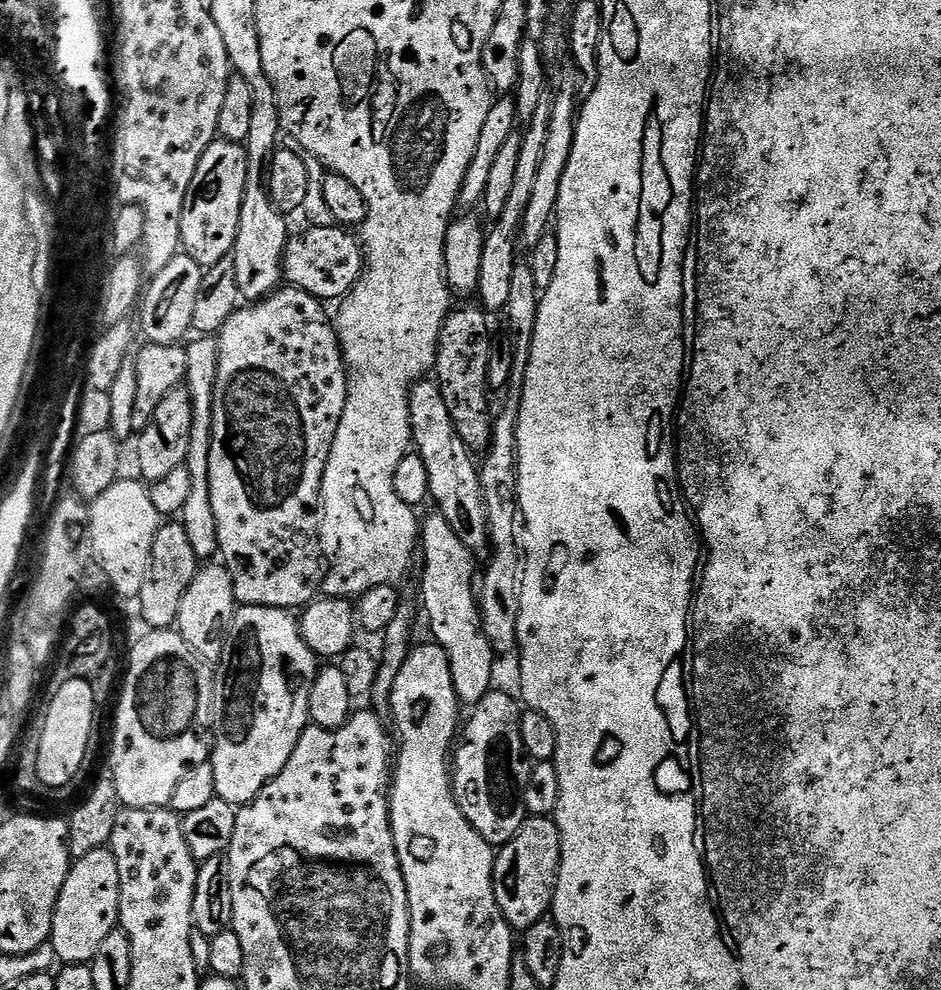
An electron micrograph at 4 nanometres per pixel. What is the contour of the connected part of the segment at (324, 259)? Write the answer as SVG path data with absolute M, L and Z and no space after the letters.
M317 226L301 236L293 235L284 251L283 279L293 288L306 290L321 302L343 301L358 283L366 267L361 241L340 226Z

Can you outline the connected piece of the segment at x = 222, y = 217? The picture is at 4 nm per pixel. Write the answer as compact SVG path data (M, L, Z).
M217 138L198 162L194 182L190 182L182 210L180 243L183 255L194 258L194 262L198 262L205 270L232 255L232 247L238 238L238 222L242 214L247 177L248 149L244 144Z

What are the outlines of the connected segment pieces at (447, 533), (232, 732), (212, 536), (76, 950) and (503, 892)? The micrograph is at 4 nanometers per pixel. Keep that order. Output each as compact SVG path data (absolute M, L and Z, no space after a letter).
M439 514L423 517L418 528L418 556L424 559L424 565L420 568L420 600L428 611L428 624L432 627L431 639L439 644L442 650L446 650L450 662L450 674L454 678L454 690L456 698L461 705L474 706L487 694L493 691L492 684L492 659L493 650L484 637L484 627L480 621L480 605L478 603L478 592L472 588L472 558L470 550L450 530L450 522Z
M245 604L237 607L228 626L228 634L224 637L224 649L220 655L220 663L214 668L214 692L218 697L218 711L214 716L214 743L210 748L210 763L214 770L214 786L217 797L231 804L243 806L249 804L255 796L270 783L290 762L290 754L294 754L294 746L298 746L298 738L309 727L308 698L312 689L312 682L318 671L318 657L306 646L300 633L300 621L287 608L271 608L270 606L250 606Z
M212 334L197 335L186 347L186 387L192 403L192 425L190 426L190 450L186 467L190 470L190 498L186 498L186 506L182 513L182 523L186 535L190 537L190 546L194 546L197 561L208 562L219 553L218 522L214 522L214 506L210 506L210 446L212 445L212 423L214 422L214 382L218 378L218 346L219 339Z
M102 847L86 854L86 858L75 861L68 869L68 877L60 891L56 903L56 913L52 923L51 944L56 951L57 961L61 965L91 965L94 954L98 954L98 946L106 942L106 934L110 934L120 922L120 883L118 882L118 862L114 862L114 854Z
M547 816L525 819L518 834L514 834L514 838L496 852L492 875L496 901L511 928L529 928L549 915L559 873L560 831L555 819Z

